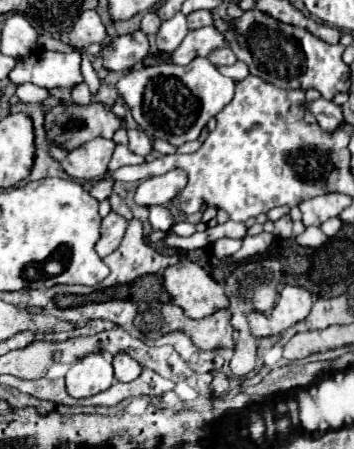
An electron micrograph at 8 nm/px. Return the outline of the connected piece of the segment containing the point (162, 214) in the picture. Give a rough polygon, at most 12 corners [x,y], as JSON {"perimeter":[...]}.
{"perimeter":[[150,207],[150,225],[168,231],[174,223],[166,207]]}

